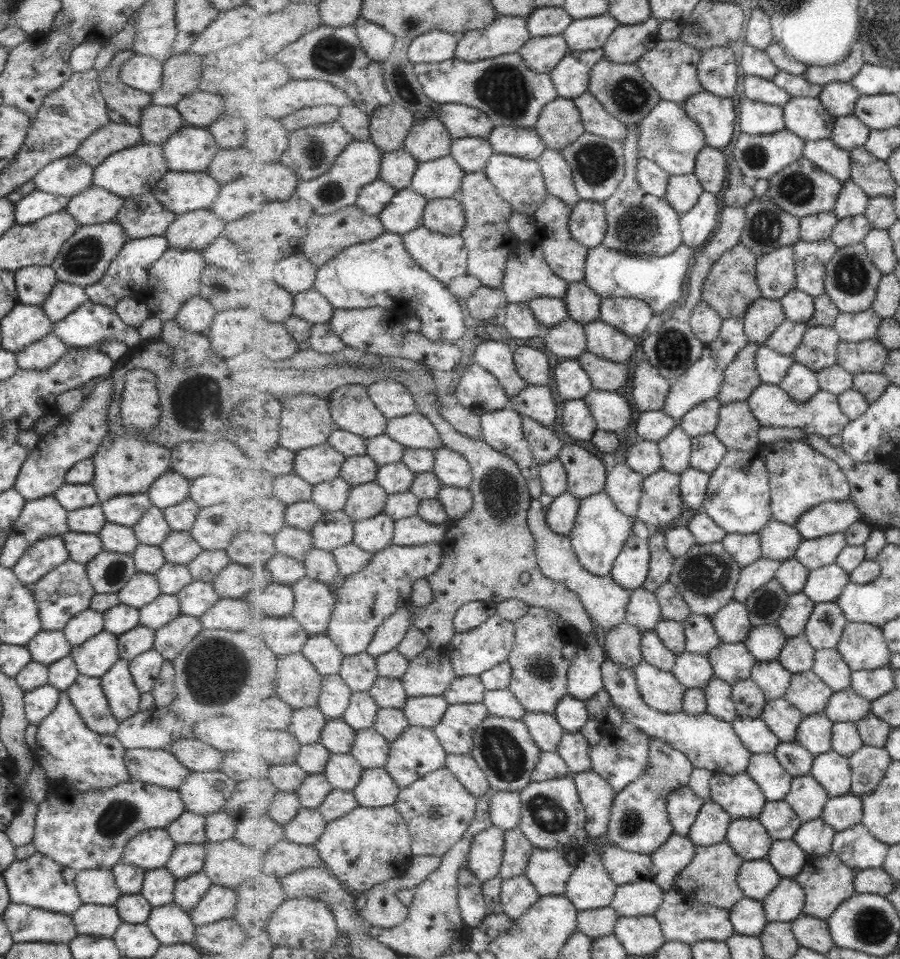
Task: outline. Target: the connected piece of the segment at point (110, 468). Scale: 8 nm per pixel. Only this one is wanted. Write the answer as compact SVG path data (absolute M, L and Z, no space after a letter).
M133 369L125 375L119 402L124 432L108 431L91 458L94 473L90 485L94 488L99 503L113 496L145 493L150 484L170 468L170 449L144 440L144 436L158 421L160 413L155 381L155 375L148 370Z

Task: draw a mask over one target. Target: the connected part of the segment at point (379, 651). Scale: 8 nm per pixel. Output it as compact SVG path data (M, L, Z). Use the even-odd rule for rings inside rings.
M410 605L401 607L395 614L388 616L381 626L378 626L375 638L366 651L374 657L395 651L413 625Z

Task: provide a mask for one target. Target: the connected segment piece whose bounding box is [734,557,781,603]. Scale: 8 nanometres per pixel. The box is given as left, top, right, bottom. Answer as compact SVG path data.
M761 558L749 567L742 567L740 579L734 592L734 599L745 603L751 594L763 588L777 576L781 563L778 560Z

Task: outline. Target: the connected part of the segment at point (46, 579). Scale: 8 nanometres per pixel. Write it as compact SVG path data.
M69 558L36 580L29 589L38 608L41 630L44 631L62 631L72 616L88 608L95 593L87 580L85 565L75 563Z

